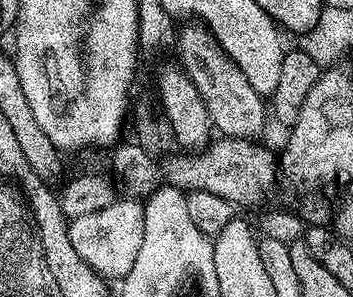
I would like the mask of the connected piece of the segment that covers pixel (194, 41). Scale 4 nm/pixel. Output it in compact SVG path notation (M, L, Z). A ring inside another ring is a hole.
M203 24L181 25L178 30L180 62L188 78L198 88L208 109L213 127L225 138L259 139L264 130L265 99L246 80L246 76L228 59L216 37Z

